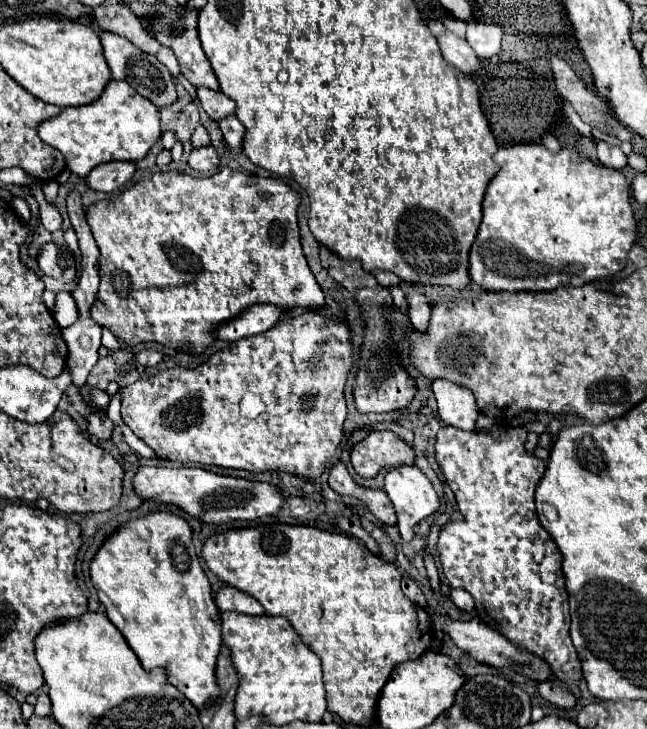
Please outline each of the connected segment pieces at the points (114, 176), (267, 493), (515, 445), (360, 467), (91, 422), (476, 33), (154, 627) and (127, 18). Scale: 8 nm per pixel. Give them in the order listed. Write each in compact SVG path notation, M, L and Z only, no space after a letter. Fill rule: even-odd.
M111 161L93 167L93 171L89 171L85 181L93 191L111 193L115 191L115 187L123 187L133 177L133 173L135 173L135 163Z
M139 467L133 477L133 491L143 501L167 503L175 505L181 511L203 523L227 523L227 521L253 521L259 517L275 515L283 505L283 495L275 485L255 483L247 479L221 477L211 471L199 467L181 467L181 469L165 469L165 467Z
M493 425L493 429L489 433L475 433L475 431L463 431L463 429L457 429L457 427L441 427L439 433L437 433L437 443L435 443L435 451L437 451L437 461L443 469L443 475L449 483L449 487L453 487L453 493L457 497L457 505L459 505L459 511L463 515L463 523L451 523L451 525L445 525L439 533L439 543L437 543L437 551L439 551L439 559L441 559L441 567L443 567L443 573L449 581L451 587L461 587L465 591L469 591L475 599L475 607L477 607L477 617L493 627L495 631L499 631L501 635L505 635L509 641L521 645L523 649L535 653L535 655L541 655L551 671L553 671L553 679L557 683L565 683L565 685L573 685L573 683L579 683L581 681L581 663L577 659L577 651L571 643L571 637L569 637L569 601L567 601L567 589L565 589L565 579L563 579L563 571L561 571L561 551L555 547L555 541L551 535L547 535L547 531L541 527L539 519L537 519L537 511L535 511L535 487L537 483L541 481L543 473L545 473L545 463L541 459L537 459L535 455L527 455L525 451L525 441L527 441L527 429L525 427L515 427L515 425Z
M371 431L367 439L357 443L351 449L351 465L361 477L375 477L383 467L399 467L399 465L415 465L415 451L409 447L399 435L393 431Z
M93 413L87 419L87 431L89 431L89 435L97 437L99 441L109 441L111 433L113 433L113 423L107 419L107 415Z
M469 21L467 23L467 43L481 59L491 59L501 51L501 27Z
M165 511L131 519L97 551L91 561L91 579L107 617L123 633L141 665L165 669L167 681L197 709L211 707L221 695L215 681L221 623L187 521Z
M99 5L93 9L93 17L97 21L99 31L111 31L111 33L125 37L127 41L137 45L137 49L155 55L163 65L169 67L169 71L173 75L179 73L179 65L177 65L173 51L169 51L169 47L163 47L161 43L157 43L143 29L141 21L129 9L129 5Z

